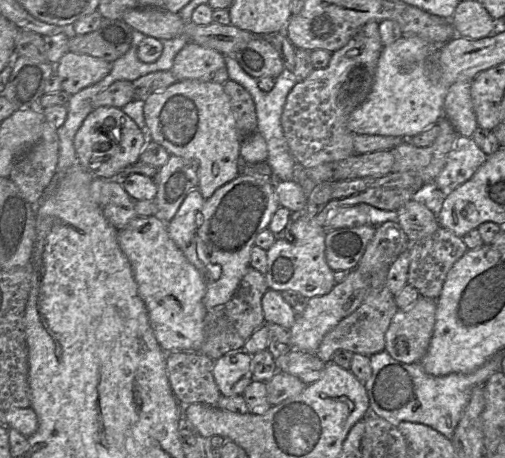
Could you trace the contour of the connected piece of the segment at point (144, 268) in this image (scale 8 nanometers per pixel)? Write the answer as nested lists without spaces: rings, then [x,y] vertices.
[[[137,216],[118,230],[118,242],[131,264],[138,293],[146,306],[155,338],[161,348],[166,353],[199,352],[208,312],[203,301],[206,283],[201,273],[170,238],[167,223],[156,216]]]

